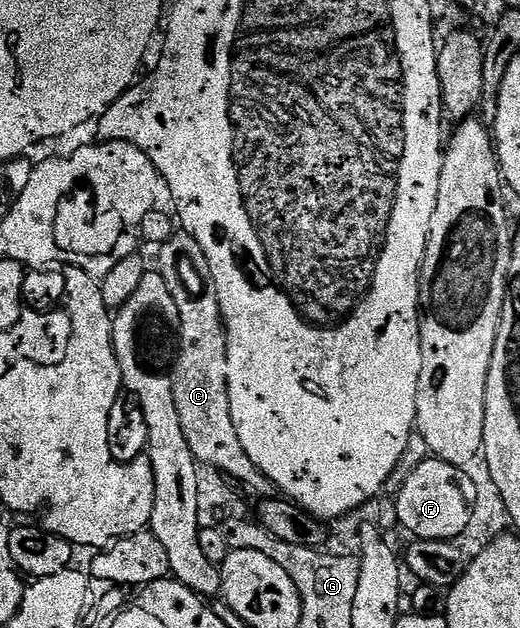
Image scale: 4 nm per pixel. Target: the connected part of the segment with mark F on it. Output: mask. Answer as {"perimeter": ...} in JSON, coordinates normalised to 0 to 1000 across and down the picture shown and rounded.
{"perimeter":[[[819,728],[781,756],[773,777],[762,787],[763,831],[781,846],[790,846],[796,858],[879,860],[894,854],[900,842],[904,807],[915,791],[908,764],[885,744],[858,737],[852,731]]]}

